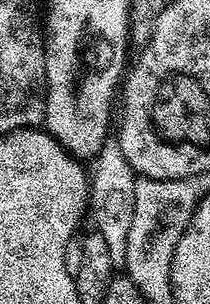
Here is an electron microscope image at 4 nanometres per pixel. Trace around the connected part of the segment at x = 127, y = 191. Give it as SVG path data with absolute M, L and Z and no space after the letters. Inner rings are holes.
M110 139L110 142L104 145L97 150L98 158L97 153L93 158L94 173L92 169L88 177L90 183L88 217L89 220L90 217L94 220L93 232L104 238L114 266L122 267L126 264L128 230L132 228L132 211L136 207L136 183L139 178L128 163L128 159L124 159L124 151L120 151L117 140Z

